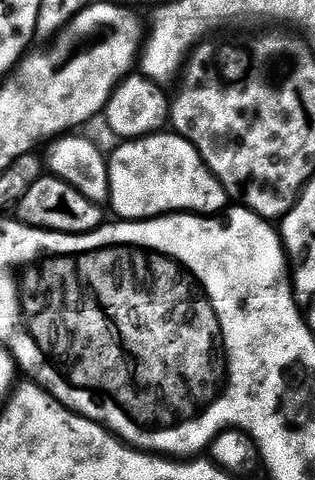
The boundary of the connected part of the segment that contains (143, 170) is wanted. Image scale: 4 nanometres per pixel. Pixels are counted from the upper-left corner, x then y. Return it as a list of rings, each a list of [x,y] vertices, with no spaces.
[[[161,131],[152,133],[149,137],[138,137],[135,139],[125,140],[123,143],[117,144],[113,153],[108,157],[108,174],[110,175],[110,191],[108,192],[108,201],[115,215],[121,221],[148,221],[152,217],[165,217],[168,213],[198,213],[201,215],[219,215],[229,208],[230,198],[227,191],[222,187],[222,183],[212,174],[206,167],[206,163],[202,159],[202,155],[192,146],[191,141],[186,137],[181,137],[175,131]]]

